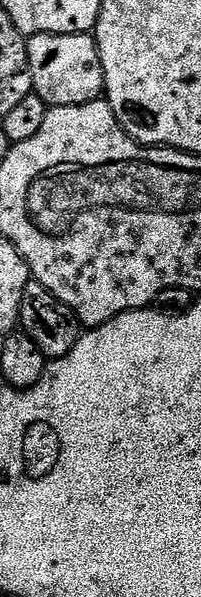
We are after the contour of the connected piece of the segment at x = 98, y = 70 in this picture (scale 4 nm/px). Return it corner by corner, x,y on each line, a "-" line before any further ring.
40,33
28,38
29,70
33,92
52,107
71,107
98,100
105,91
105,72
99,55
96,36
88,33
63,35

